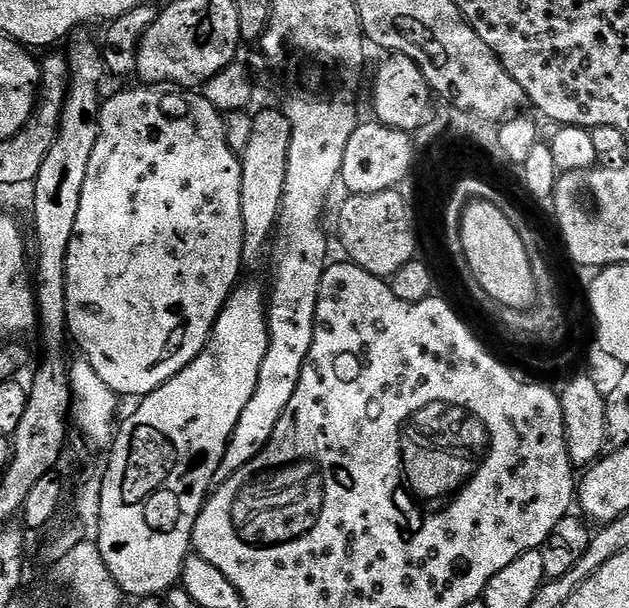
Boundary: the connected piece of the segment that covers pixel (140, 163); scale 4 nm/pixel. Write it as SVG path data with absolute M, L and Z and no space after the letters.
M136 85L133 91L120 91L103 100L100 104L100 132L98 141L94 141L94 151L90 153L90 163L86 165L86 181L82 181L82 201L78 201L78 221L74 221L74 233L70 237L70 249L66 253L66 313L68 314L68 334L71 342L77 348L86 353L90 365L94 367L98 376L120 397L125 395L136 395L143 397L158 389L166 381L170 381L178 374L183 367L190 365L194 357L208 344L208 338L212 336L212 327L224 302L230 297L230 293L241 282L240 267L245 266L244 262L244 226L242 225L242 159L239 154L232 152L232 147L227 143L228 131L224 128L225 116L221 111L207 100L203 93L197 93L192 89L161 89L156 85Z

